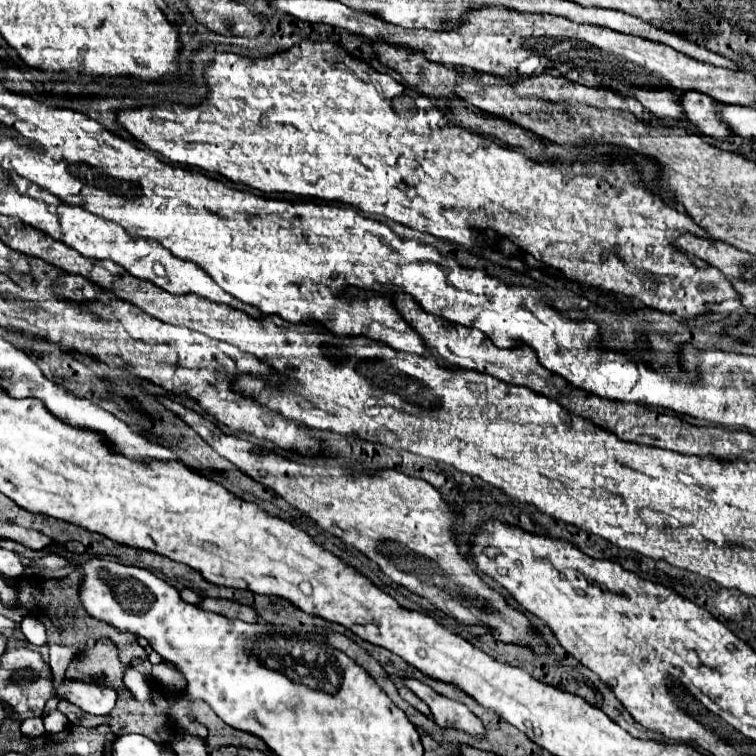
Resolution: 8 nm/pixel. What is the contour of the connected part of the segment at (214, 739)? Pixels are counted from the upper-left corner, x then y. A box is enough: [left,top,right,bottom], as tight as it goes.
[197,703,269,753]

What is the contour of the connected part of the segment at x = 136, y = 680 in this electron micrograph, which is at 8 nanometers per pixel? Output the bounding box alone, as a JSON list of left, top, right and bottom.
[124,667,150,702]

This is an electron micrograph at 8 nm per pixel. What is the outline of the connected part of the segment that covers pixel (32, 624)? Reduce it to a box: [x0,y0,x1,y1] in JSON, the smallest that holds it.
[21,617,47,646]

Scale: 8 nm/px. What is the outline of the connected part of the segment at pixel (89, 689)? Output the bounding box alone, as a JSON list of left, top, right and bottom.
[59,681,118,716]

